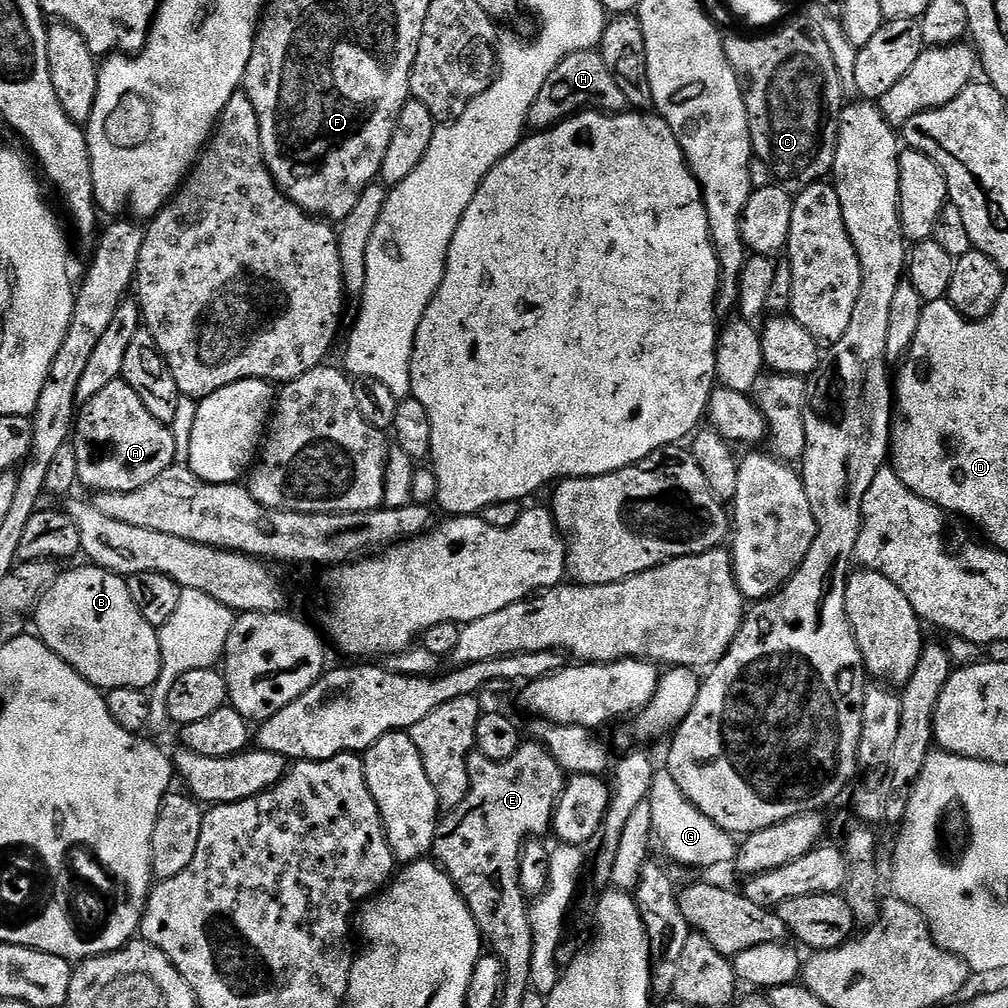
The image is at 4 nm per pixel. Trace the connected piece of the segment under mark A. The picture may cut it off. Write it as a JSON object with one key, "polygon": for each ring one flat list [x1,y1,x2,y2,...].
{"polygon":[[125,380,110,382,110,386,88,400,75,417,77,481,92,488,93,493,129,492,154,482,154,478,177,463,178,436,172,431,169,425,158,422,158,418,142,406,138,394,130,390]]}

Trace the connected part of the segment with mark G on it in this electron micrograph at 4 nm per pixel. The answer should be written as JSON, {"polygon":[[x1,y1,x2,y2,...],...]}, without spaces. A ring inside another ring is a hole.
{"polygon":[[660,770,653,775,652,789,646,802,650,806,652,831,658,844,668,851,668,856,684,868,716,868,719,864,731,865,736,859,738,840,731,832,716,825,689,803,680,792,674,790,672,775]]}

